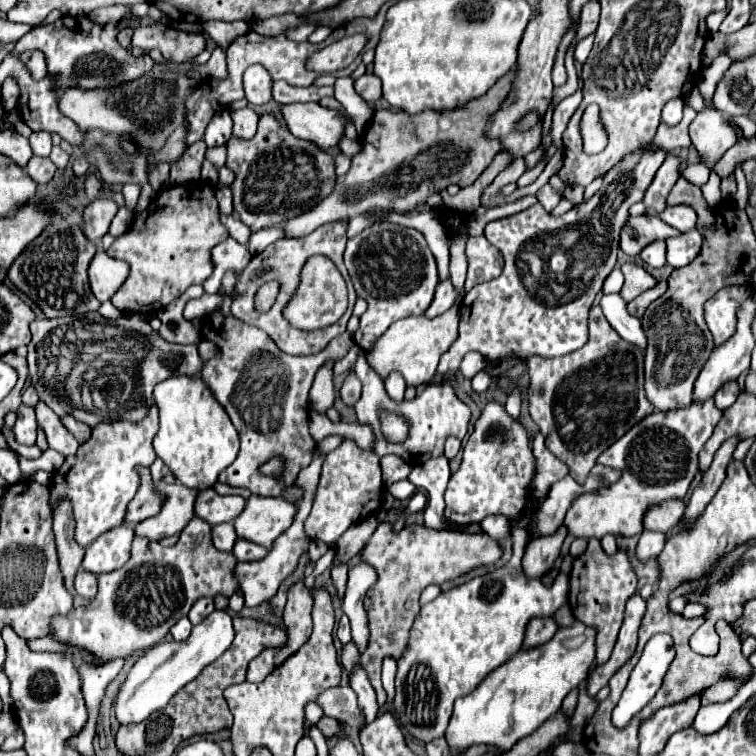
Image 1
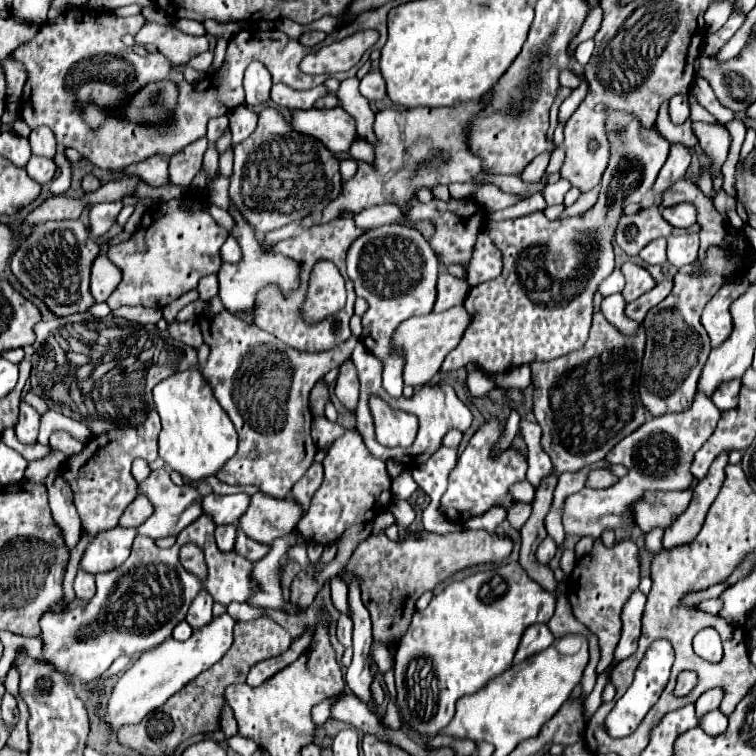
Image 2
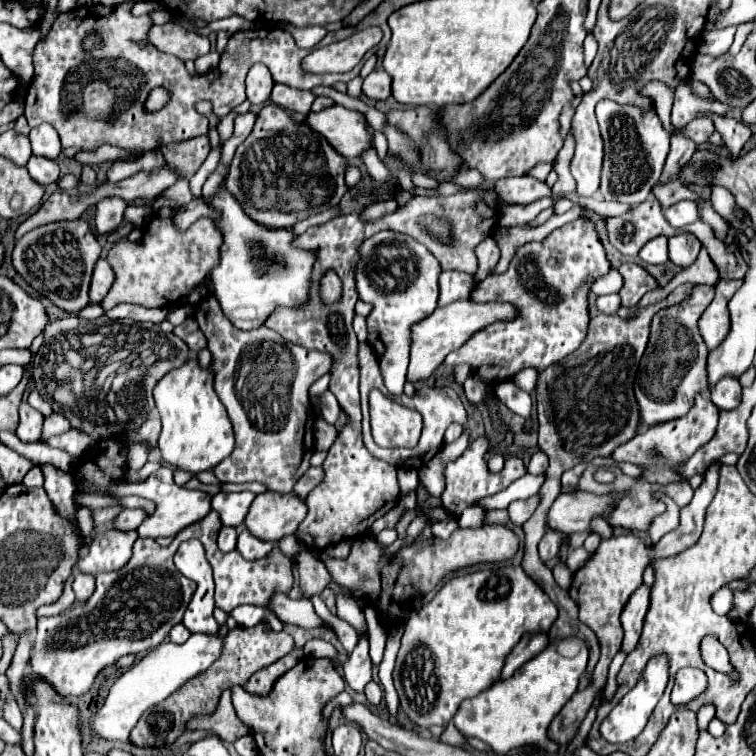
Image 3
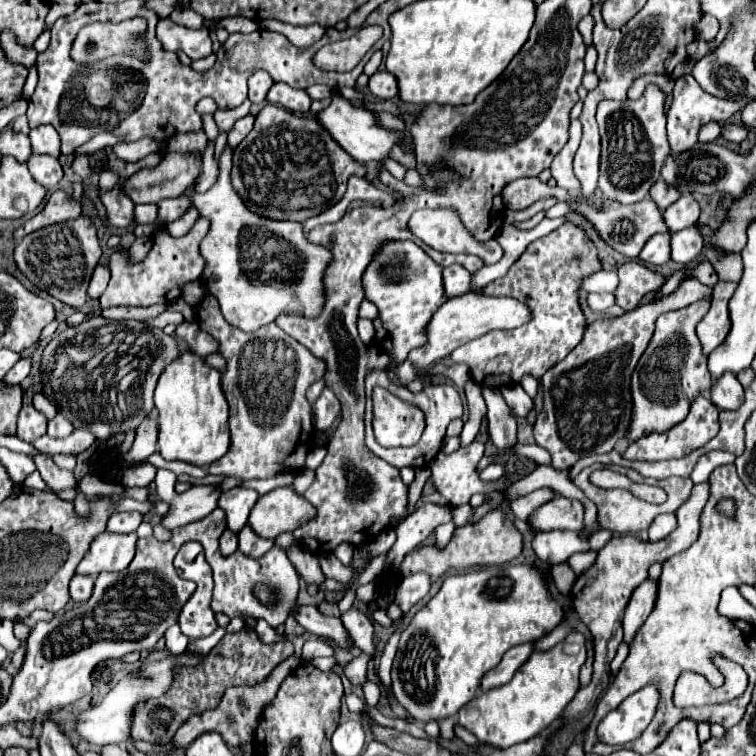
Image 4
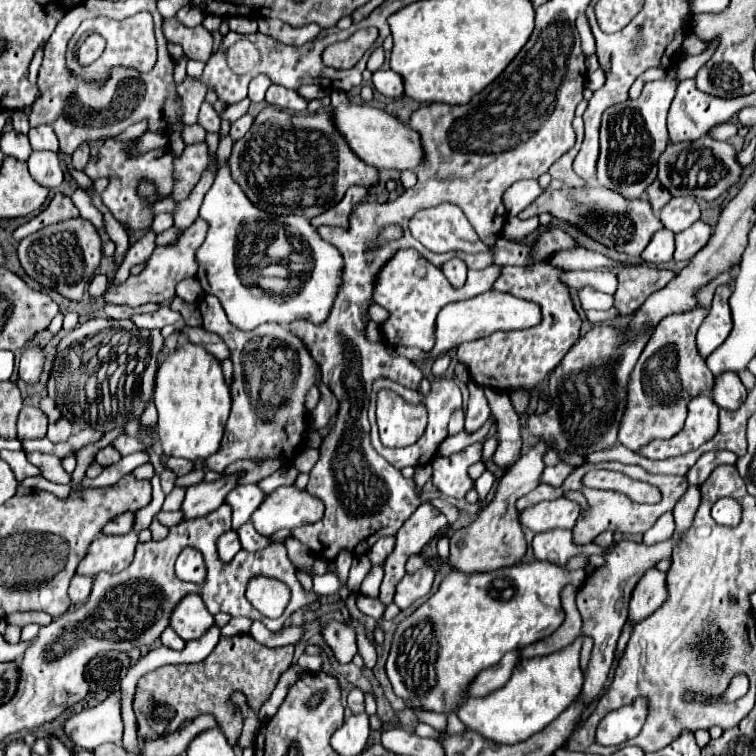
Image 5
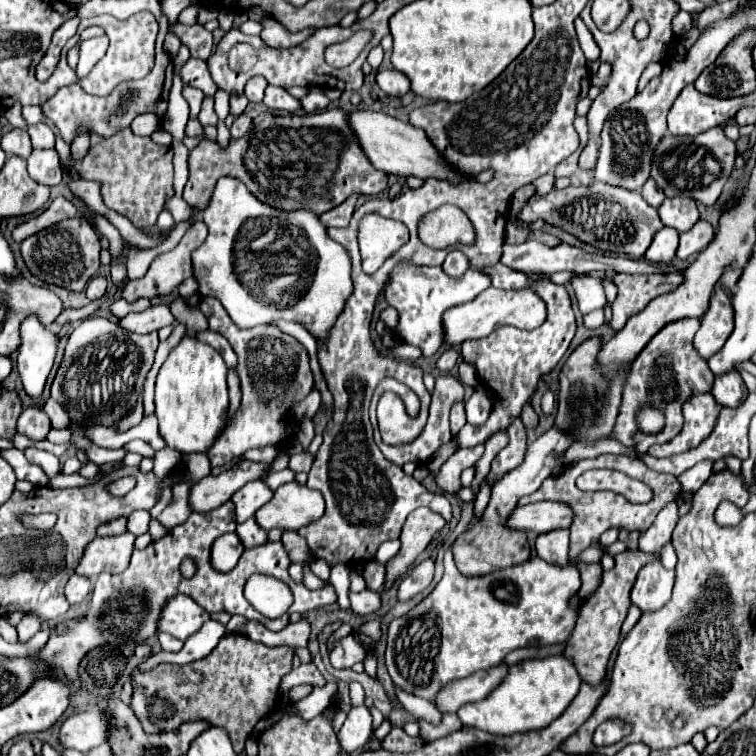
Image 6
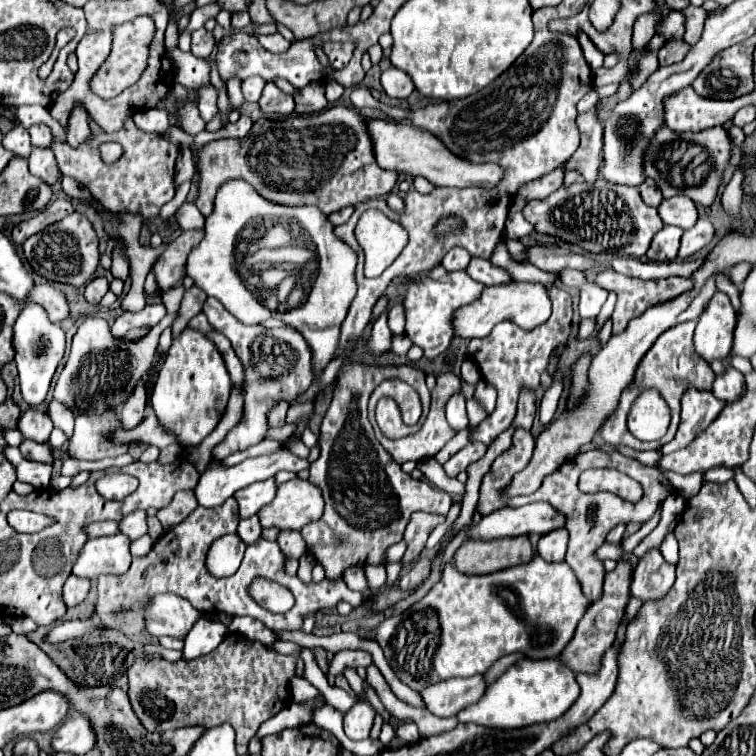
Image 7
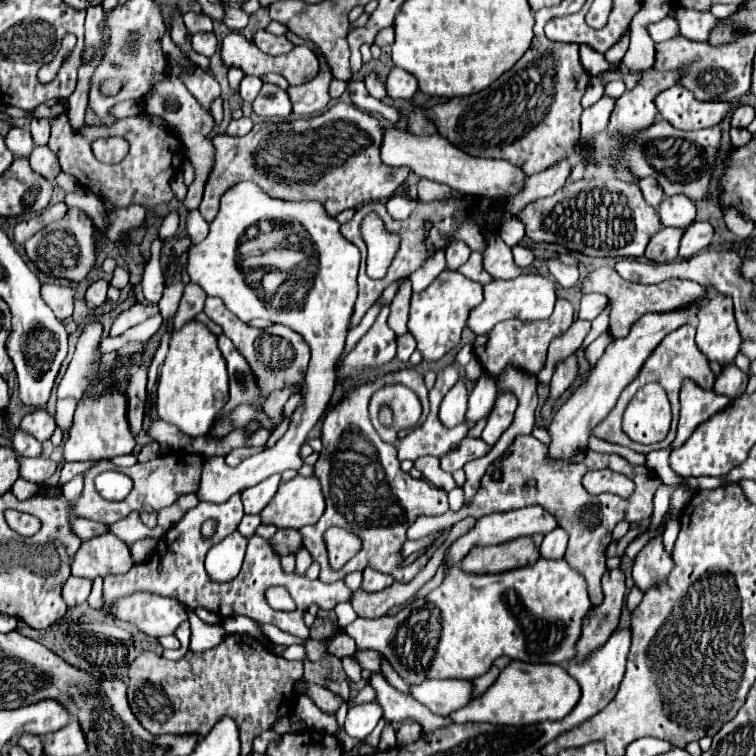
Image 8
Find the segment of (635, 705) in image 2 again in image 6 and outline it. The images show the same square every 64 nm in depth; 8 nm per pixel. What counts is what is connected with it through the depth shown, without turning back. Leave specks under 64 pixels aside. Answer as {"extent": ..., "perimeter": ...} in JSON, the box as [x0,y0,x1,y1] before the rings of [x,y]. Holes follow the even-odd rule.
{"extent":[594,720,630,746],"perimeter":[[[608,720],[604,722],[596,734],[594,734],[594,746],[608,746],[608,744],[614,744],[618,740],[622,740],[626,734],[630,734],[630,726],[622,726],[622,720]]]}

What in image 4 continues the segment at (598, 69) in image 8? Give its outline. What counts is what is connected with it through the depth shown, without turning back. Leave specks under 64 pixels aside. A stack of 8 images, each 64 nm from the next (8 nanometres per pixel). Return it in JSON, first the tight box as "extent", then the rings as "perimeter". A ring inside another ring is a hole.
{"extent":[578,16,594,48],"perimeter":[[[584,16],[584,18],[578,22],[578,30],[580,30],[582,38],[584,38],[584,44],[586,44],[586,48],[592,44],[592,26],[594,26],[594,20],[592,20],[592,16]]]}

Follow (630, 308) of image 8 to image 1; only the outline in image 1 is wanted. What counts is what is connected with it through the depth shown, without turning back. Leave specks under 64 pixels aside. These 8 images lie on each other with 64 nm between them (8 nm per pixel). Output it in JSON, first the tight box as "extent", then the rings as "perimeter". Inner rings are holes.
{"extent":[620,264,656,302],"perimeter":[[[622,264],[622,272],[624,272],[624,286],[622,286],[622,292],[620,296],[630,302],[634,300],[636,296],[640,296],[642,292],[654,288],[656,280],[642,268],[642,266],[636,266],[636,264]]]}

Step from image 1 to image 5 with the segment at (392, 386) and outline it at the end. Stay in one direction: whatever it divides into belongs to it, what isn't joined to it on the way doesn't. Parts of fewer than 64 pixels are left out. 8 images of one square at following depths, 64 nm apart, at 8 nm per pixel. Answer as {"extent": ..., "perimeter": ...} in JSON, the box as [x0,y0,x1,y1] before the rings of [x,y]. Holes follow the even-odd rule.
{"extent":[374,250,502,352],"perimeter":[[[400,250],[382,268],[374,288],[374,302],[390,312],[390,320],[380,326],[384,340],[390,346],[416,346],[424,352],[430,352],[434,348],[434,322],[438,312],[450,302],[468,300],[490,290],[500,270],[502,266],[496,264],[488,266],[486,270],[468,270],[466,284],[462,288],[454,288],[450,286],[442,270],[438,266],[432,266],[426,258],[418,256],[416,250]]]}

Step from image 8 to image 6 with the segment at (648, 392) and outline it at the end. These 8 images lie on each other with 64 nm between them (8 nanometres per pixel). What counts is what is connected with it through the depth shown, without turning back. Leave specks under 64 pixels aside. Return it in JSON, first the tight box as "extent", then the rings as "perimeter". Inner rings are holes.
{"extent":[636,404,666,434],"perimeter":[[[642,404],[642,408],[636,414],[636,426],[642,434],[662,432],[664,422],[666,422],[664,414],[660,410],[656,410],[656,406],[652,406],[652,404]]]}

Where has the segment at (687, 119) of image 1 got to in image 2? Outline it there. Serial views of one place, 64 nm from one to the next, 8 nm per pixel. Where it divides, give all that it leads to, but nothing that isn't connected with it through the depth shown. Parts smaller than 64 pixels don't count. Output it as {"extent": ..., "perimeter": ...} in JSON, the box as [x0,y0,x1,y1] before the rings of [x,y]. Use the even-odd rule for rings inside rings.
{"extent":[655,101,698,148],"perimeter":[[[668,101],[663,102],[660,106],[655,125],[660,130],[660,134],[664,138],[668,138],[668,142],[682,142],[682,144],[686,144],[690,148],[698,144],[698,138],[694,138],[694,130],[692,130],[692,122],[690,120],[686,120],[681,125],[675,125],[670,121]]]}

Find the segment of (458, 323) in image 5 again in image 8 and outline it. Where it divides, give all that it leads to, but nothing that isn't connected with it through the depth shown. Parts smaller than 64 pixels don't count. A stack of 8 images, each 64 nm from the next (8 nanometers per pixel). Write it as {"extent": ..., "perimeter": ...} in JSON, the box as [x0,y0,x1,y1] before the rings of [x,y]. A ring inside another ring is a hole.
{"extent":[466,274,556,336],"perimeter":[[[522,274],[512,280],[494,280],[490,284],[484,284],[484,300],[470,312],[466,326],[480,336],[490,332],[498,322],[504,320],[512,318],[542,320],[552,314],[554,302],[556,302],[556,286],[550,278],[542,274]]]}

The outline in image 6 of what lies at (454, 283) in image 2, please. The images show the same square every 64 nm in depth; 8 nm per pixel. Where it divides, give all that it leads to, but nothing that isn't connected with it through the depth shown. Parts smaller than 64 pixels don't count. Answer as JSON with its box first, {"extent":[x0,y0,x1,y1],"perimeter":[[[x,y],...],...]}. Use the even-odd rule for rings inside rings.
{"extent":[442,250,470,278],"perimeter":[[[452,250],[452,252],[446,256],[446,260],[444,260],[442,268],[444,268],[444,272],[446,272],[448,276],[458,278],[458,276],[462,276],[462,274],[470,268],[470,262],[464,258],[464,254],[462,254],[462,252]]]}

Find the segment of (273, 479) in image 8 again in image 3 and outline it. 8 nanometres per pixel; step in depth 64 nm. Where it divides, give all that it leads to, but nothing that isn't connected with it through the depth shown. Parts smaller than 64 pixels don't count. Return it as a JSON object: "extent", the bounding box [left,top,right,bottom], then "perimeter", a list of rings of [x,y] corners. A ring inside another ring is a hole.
{"extent":[212,492,254,528],"perimeter":[[[220,492],[212,498],[212,508],[220,512],[224,526],[238,528],[244,522],[254,496],[254,492]]]}

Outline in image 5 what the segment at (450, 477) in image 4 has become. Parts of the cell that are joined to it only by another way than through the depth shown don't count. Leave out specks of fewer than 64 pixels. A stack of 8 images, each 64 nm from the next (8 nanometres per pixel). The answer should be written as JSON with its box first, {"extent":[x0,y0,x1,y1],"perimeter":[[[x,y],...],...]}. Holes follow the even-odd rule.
{"extent":[432,444,482,500],"perimeter":[[[472,444],[464,452],[440,456],[440,458],[434,460],[432,482],[442,494],[456,498],[456,500],[462,500],[464,494],[470,488],[474,488],[466,470],[472,462],[478,462],[482,459],[482,448],[480,446],[482,447],[482,444]]]}

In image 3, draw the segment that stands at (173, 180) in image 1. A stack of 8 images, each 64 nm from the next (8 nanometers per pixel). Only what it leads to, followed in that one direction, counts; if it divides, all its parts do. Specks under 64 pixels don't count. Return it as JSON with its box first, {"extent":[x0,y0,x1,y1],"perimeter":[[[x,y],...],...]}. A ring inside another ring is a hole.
{"extent":[162,136,210,178],"perimeter":[[[208,136],[190,138],[190,142],[174,142],[174,146],[166,146],[166,150],[162,150],[166,162],[182,178],[190,178],[202,166],[208,152],[210,152]]]}

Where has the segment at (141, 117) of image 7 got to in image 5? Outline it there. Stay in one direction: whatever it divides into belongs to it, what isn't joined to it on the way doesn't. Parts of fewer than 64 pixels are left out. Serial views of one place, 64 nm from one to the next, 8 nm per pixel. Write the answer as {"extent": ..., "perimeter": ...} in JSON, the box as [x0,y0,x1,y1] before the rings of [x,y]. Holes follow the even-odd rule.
{"extent":[111,120,148,140],"perimeter":[[[143,120],[129,126],[126,129],[126,132],[122,132],[118,136],[114,136],[111,138],[114,138],[114,140],[128,140],[128,139],[138,138],[145,132],[147,132],[147,129],[148,129],[148,123],[146,120]]]}

